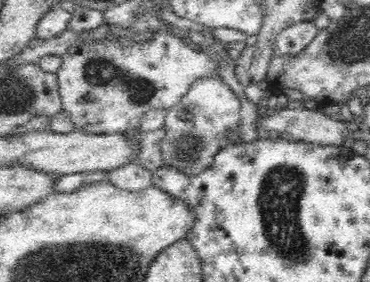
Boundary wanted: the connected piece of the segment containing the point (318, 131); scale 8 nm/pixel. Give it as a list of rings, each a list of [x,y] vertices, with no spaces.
[[[319,108],[315,110],[289,109],[276,111],[274,115],[258,117],[258,131],[292,135],[294,139],[318,145],[344,145],[352,131],[338,116],[330,116]]]

